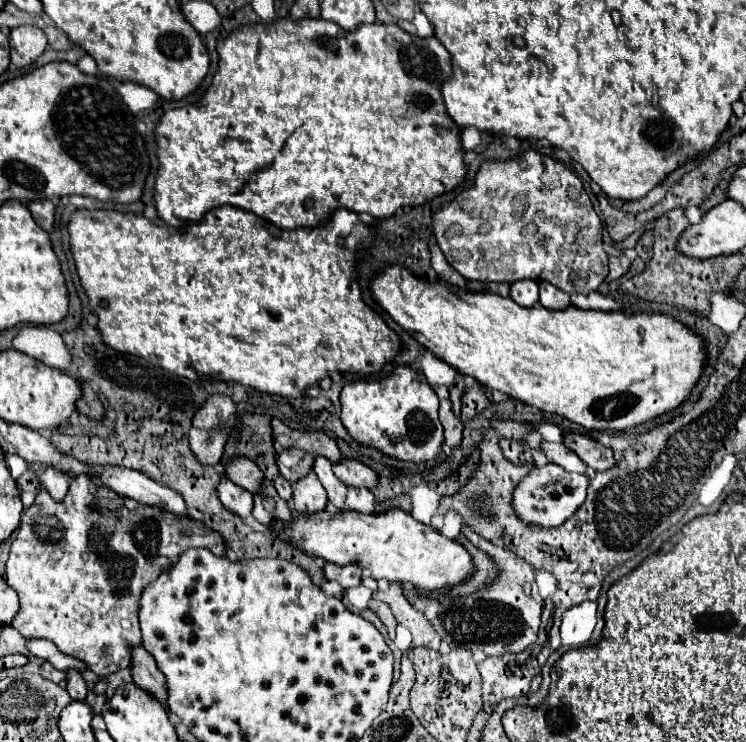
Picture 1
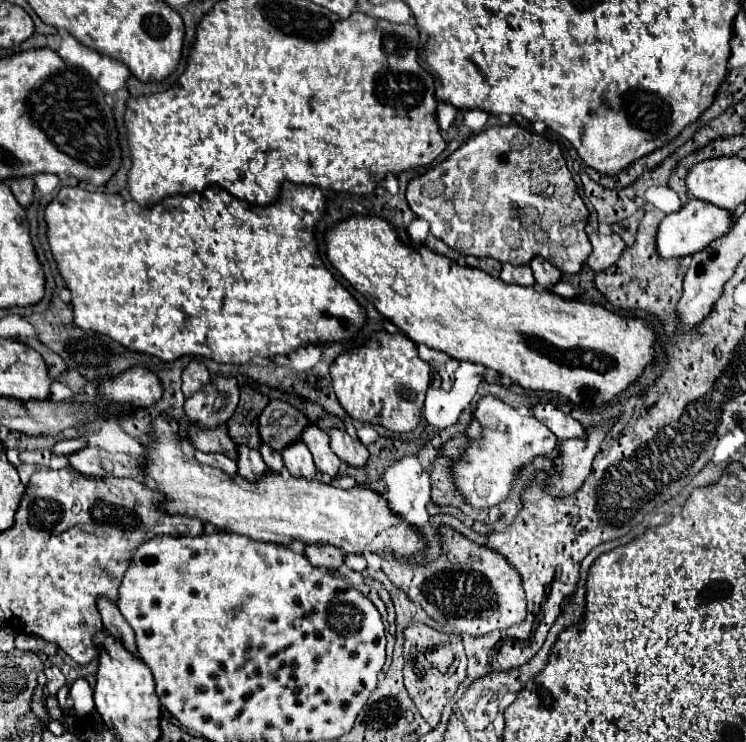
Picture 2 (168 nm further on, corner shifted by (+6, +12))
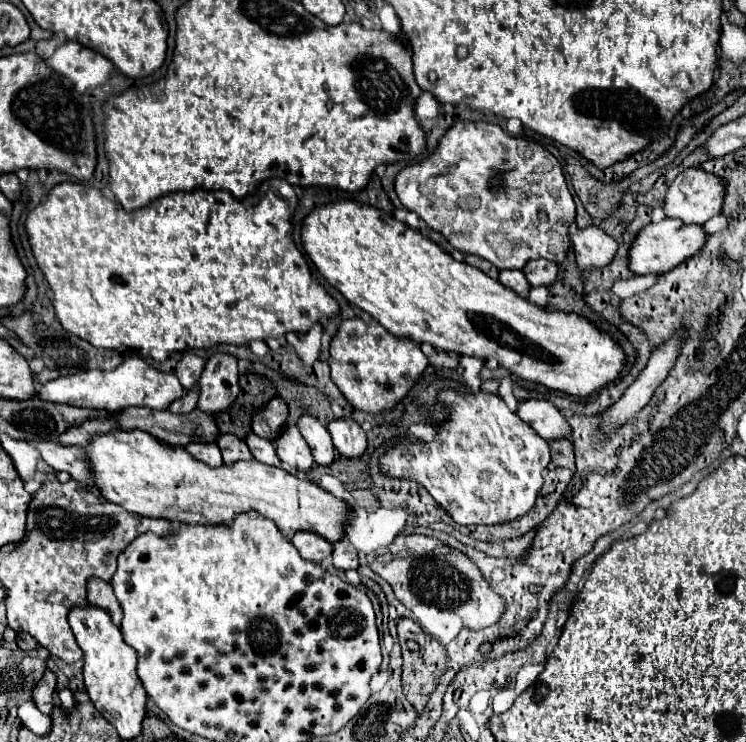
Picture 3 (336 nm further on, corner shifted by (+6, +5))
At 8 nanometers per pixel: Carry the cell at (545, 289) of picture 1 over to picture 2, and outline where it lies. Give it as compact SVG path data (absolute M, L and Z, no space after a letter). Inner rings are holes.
M536 256L532 262L530 262L530 268L532 268L532 272L534 272L534 278L536 278L536 286L538 288L544 288L544 290L548 290L550 286L554 286L558 280L560 280L560 276L562 276L562 272L558 270L558 268L554 268L548 260L544 260L542 256Z

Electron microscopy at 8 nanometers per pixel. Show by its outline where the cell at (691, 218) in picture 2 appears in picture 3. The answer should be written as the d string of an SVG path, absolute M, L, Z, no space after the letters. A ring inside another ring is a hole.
M664 219L660 223L650 223L634 239L634 247L630 251L630 271L634 271L636 275L666 273L682 261L690 259L696 251L700 251L706 239L708 233L702 225L686 225L680 219Z

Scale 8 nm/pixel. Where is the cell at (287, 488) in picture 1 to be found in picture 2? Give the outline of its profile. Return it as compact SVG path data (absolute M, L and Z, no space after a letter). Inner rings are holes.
M262 442L260 444L260 454L262 454L262 458L264 458L264 462L266 462L266 466L270 468L270 470L274 470L274 472L280 472L282 470L282 456L280 456L280 452L276 452L276 450L272 450L266 442Z

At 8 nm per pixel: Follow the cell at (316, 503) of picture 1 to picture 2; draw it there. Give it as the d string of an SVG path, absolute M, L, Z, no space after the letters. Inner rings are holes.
M296 440L294 444L286 446L286 450L282 450L282 458L284 458L284 466L290 470L292 476L306 476L308 480L316 476L312 454L302 440Z

